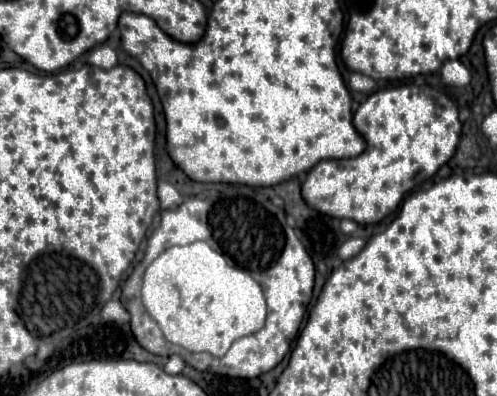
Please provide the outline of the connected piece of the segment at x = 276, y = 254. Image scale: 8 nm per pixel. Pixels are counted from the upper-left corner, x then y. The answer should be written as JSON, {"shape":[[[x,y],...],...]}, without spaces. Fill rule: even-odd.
{"shape":[[[240,188],[240,196],[220,196],[220,198],[208,198],[208,200],[188,198],[178,208],[162,212],[160,226],[152,232],[148,240],[144,260],[128,276],[120,294],[120,302],[132,316],[130,324],[132,324],[132,334],[136,342],[144,350],[156,356],[180,354],[180,350],[174,344],[166,342],[158,324],[148,316],[144,302],[140,298],[140,276],[142,276],[142,270],[158,254],[162,254],[162,250],[176,244],[190,244],[196,240],[208,242],[214,250],[218,250],[224,256],[230,256],[244,270],[248,266],[248,272],[258,280],[258,284],[264,290],[264,296],[268,302],[268,318],[262,330],[246,338],[238,338],[232,344],[232,348],[226,352],[226,356],[222,358],[214,358],[210,354],[192,354],[188,350],[182,350],[182,358],[186,360],[186,364],[194,366],[196,370],[214,372],[230,378],[256,378],[272,370],[278,362],[282,362],[282,358],[290,350],[292,340],[298,336],[300,324],[304,320],[306,308],[312,298],[314,262],[308,256],[302,242],[296,238],[292,226],[288,226],[284,210],[274,206],[266,196],[260,196],[258,190],[254,192],[254,190]]]}

